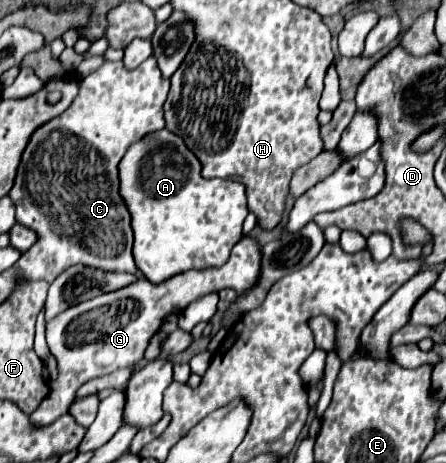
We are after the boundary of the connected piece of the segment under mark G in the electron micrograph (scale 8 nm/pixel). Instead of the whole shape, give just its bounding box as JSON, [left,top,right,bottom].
[31,238,261,424]

